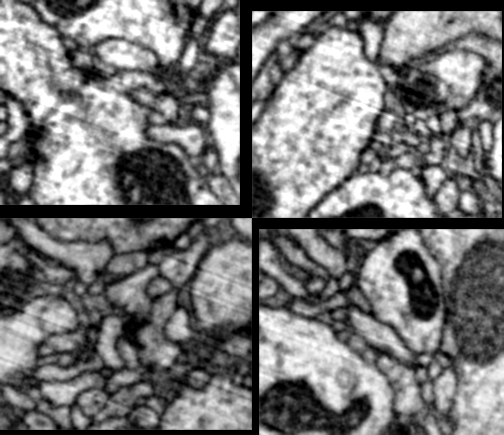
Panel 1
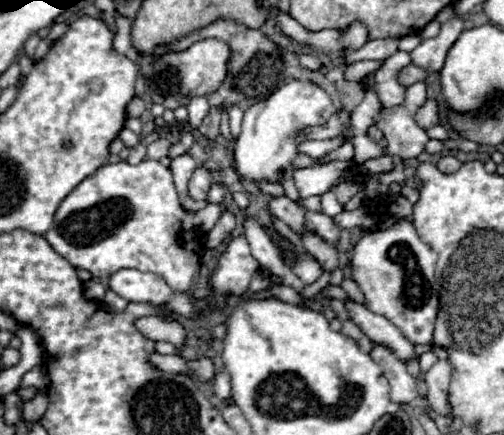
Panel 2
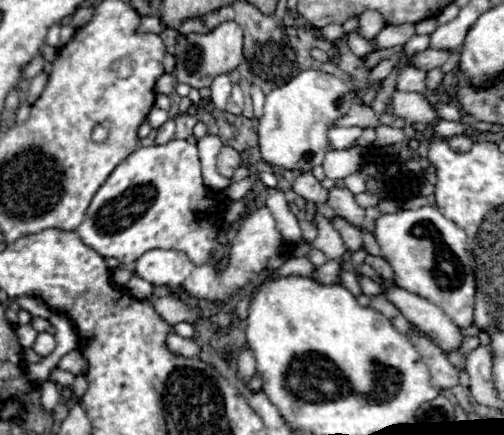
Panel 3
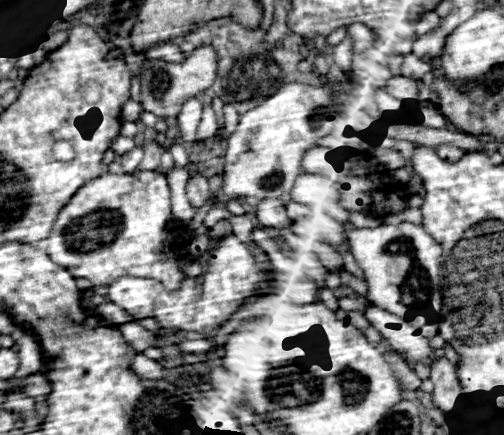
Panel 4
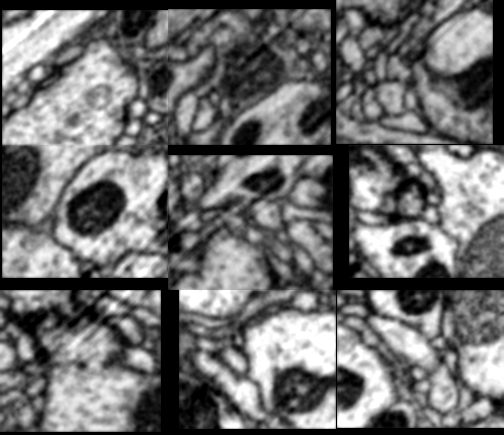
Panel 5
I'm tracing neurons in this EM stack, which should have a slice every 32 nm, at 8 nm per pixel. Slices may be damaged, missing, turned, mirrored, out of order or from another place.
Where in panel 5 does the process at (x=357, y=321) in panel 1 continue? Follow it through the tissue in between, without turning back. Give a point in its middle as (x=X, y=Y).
(x=410, y=349)

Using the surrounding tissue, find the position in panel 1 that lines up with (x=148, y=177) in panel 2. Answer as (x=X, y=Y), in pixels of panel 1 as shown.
(x=398, y=188)

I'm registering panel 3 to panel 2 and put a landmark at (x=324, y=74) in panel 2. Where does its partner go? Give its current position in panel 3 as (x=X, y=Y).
(x=335, y=67)

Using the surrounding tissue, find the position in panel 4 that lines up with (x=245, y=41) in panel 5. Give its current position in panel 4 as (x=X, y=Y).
(x=243, y=44)

